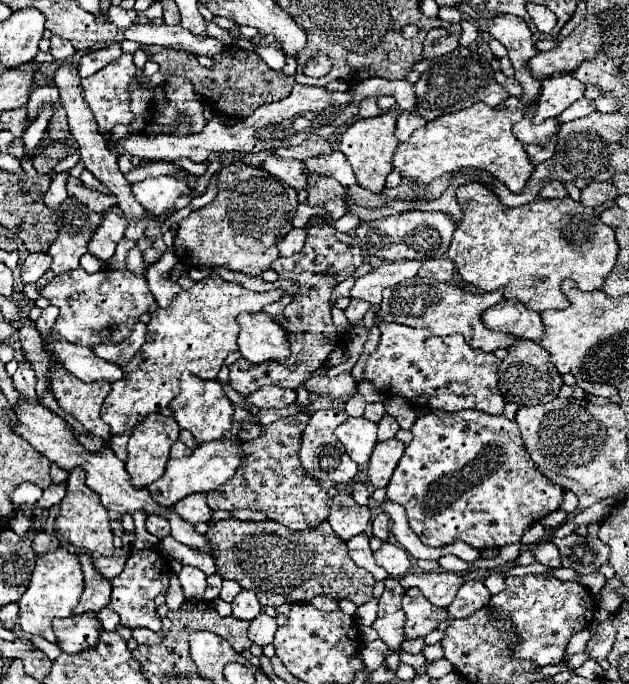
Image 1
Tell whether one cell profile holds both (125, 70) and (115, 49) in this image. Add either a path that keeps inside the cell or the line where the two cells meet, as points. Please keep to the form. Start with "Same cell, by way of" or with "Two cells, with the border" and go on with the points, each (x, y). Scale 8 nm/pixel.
Two cells, with the border (81, 79), (92, 76), (92, 74), (105, 68), (108, 64), (119, 60), (123, 53)

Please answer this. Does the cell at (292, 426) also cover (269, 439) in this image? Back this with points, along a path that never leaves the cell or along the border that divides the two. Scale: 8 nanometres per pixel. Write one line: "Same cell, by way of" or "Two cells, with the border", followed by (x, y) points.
Same cell, by way of (282, 428)

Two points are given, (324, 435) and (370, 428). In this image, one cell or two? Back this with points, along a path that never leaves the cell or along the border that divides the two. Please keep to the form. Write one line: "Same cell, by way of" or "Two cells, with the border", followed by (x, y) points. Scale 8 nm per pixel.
Two cells, with the border (349, 417), (336, 428), (335, 435), (340, 440), (341, 445), (344, 445), (348, 456), (361, 469)

